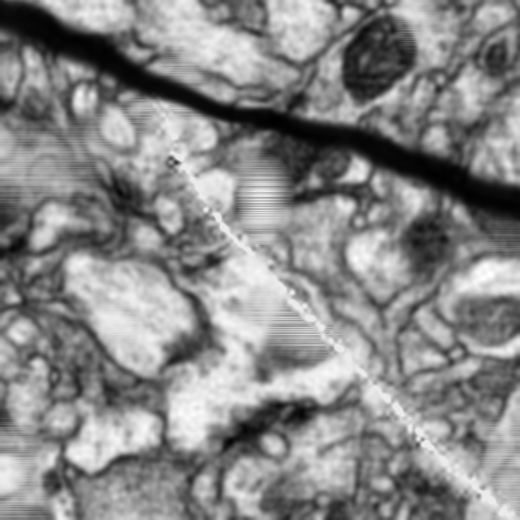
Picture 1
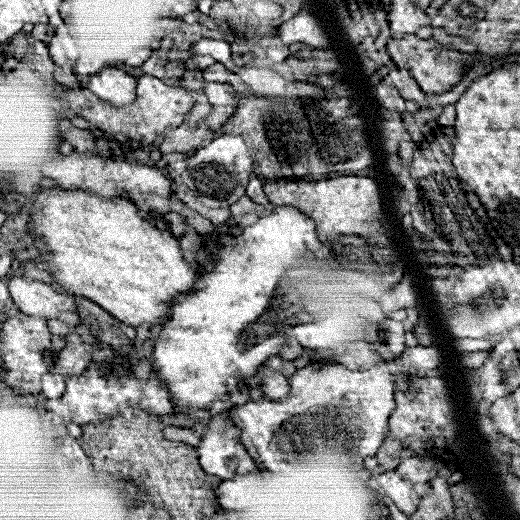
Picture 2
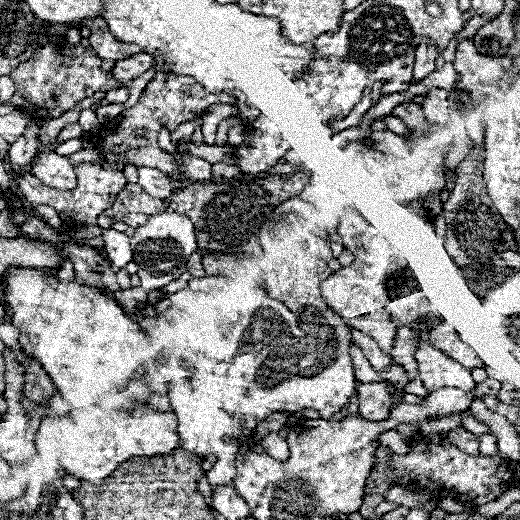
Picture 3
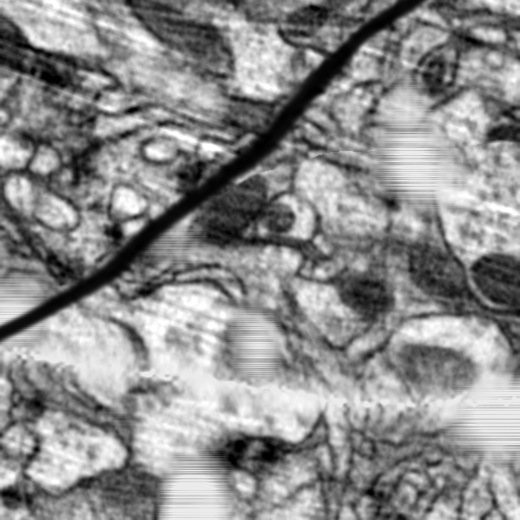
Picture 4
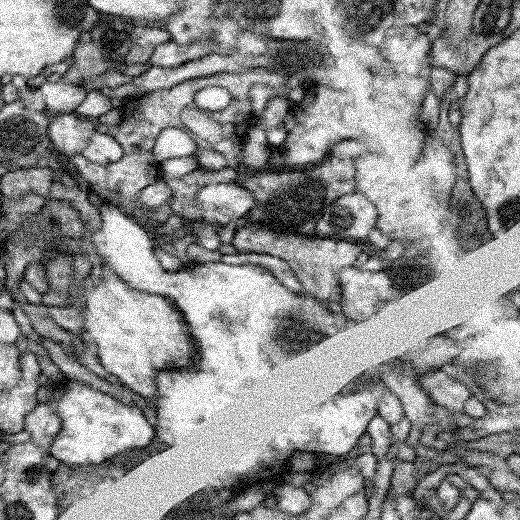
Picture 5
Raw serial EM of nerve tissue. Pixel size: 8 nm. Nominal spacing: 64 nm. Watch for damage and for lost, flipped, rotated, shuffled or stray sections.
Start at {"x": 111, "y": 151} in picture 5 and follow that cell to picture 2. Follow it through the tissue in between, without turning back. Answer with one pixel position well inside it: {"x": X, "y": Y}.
{"x": 113, "y": 85}

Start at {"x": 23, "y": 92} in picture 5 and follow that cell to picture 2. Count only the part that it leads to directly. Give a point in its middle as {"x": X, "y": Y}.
{"x": 62, "y": 76}

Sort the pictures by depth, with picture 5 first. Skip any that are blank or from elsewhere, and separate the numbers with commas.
5, 4, 1, 3, 2

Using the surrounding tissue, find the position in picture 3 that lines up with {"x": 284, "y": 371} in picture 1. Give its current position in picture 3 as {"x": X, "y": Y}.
{"x": 289, "y": 379}

